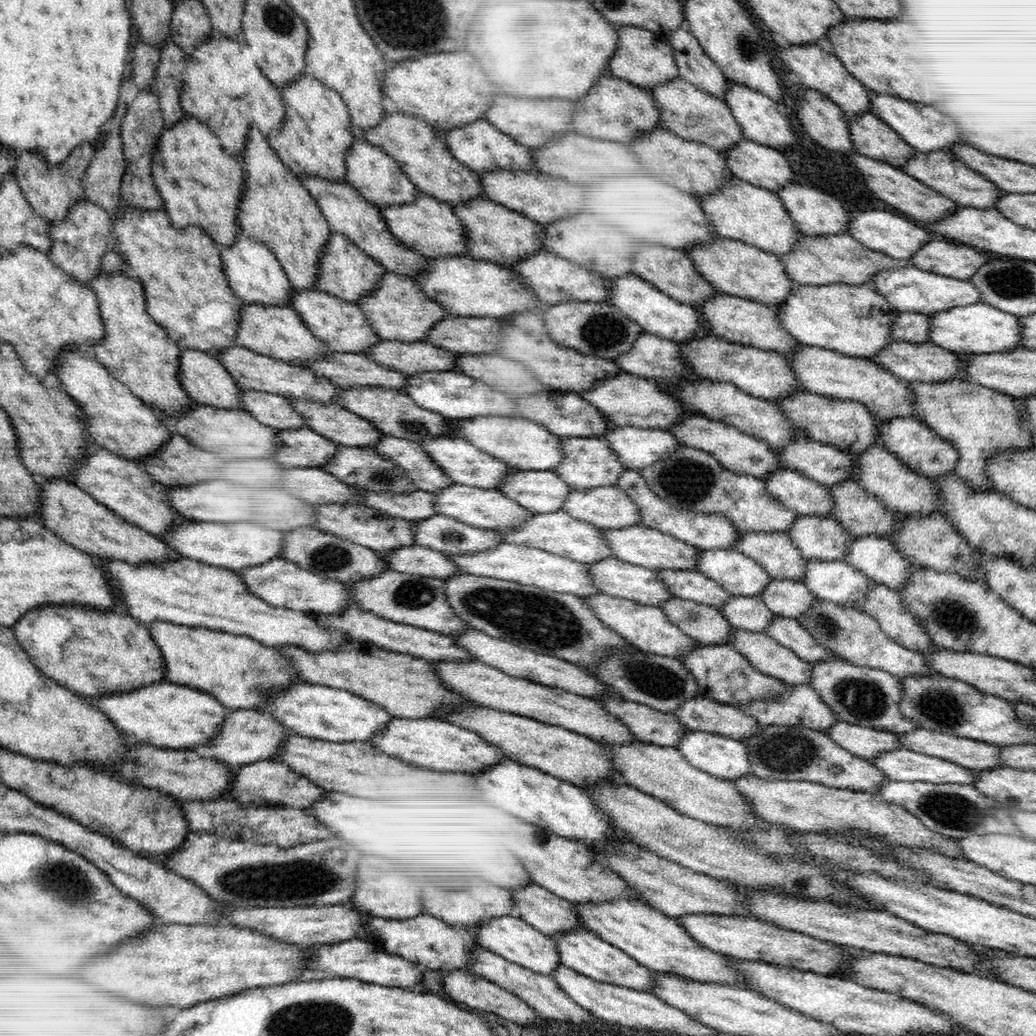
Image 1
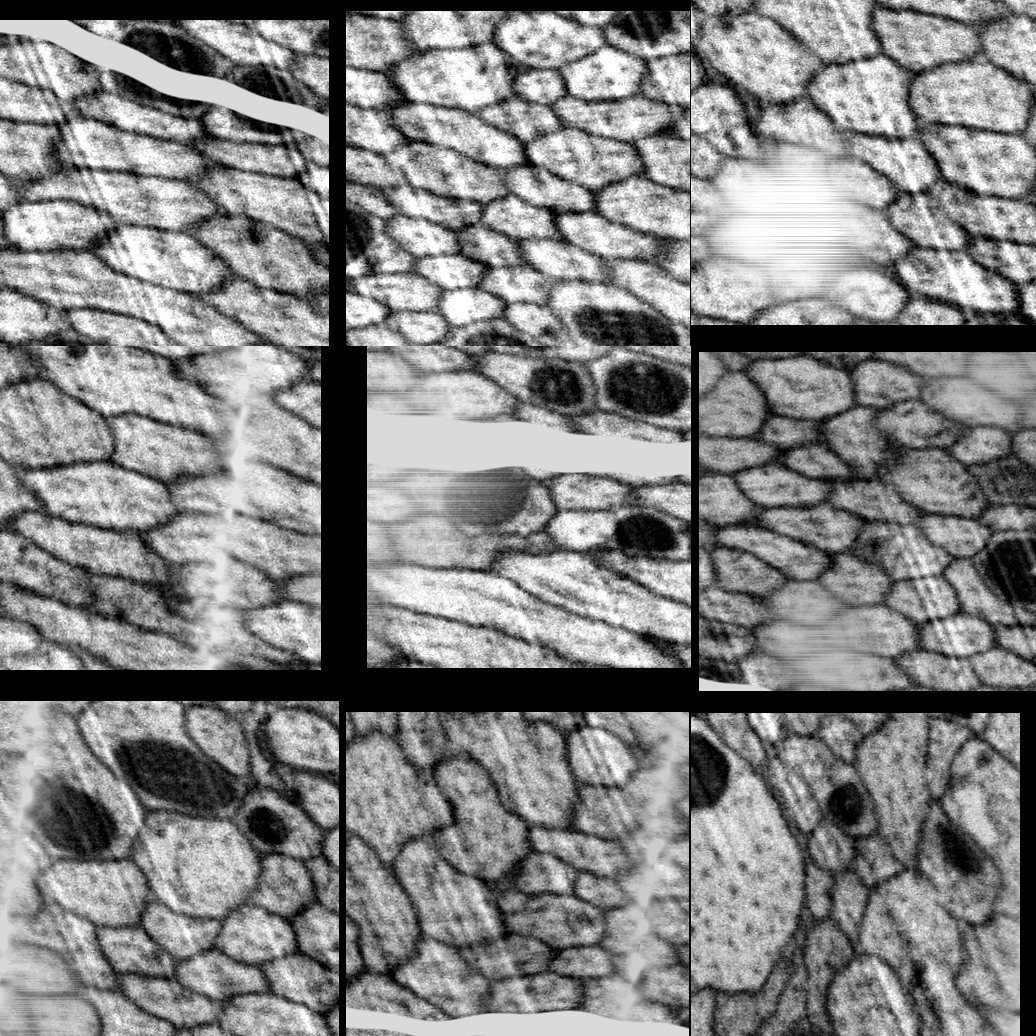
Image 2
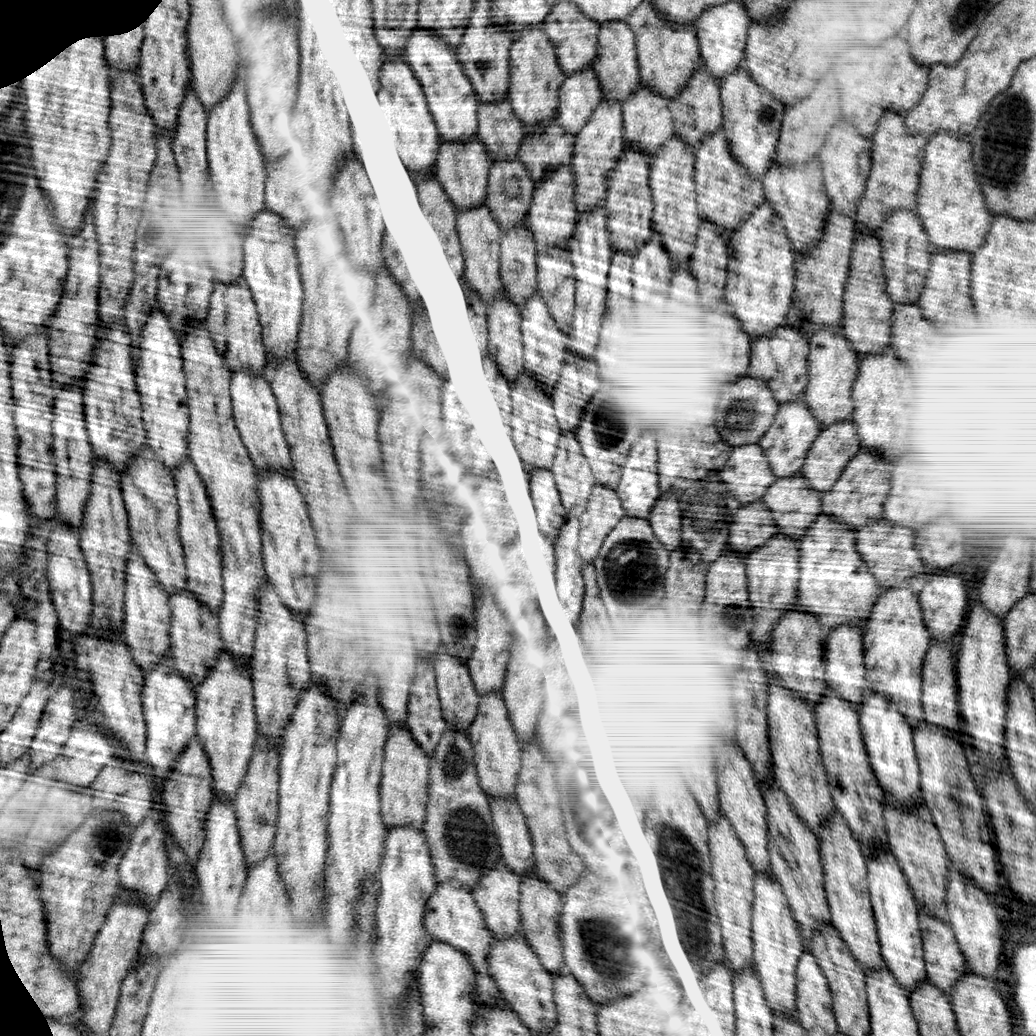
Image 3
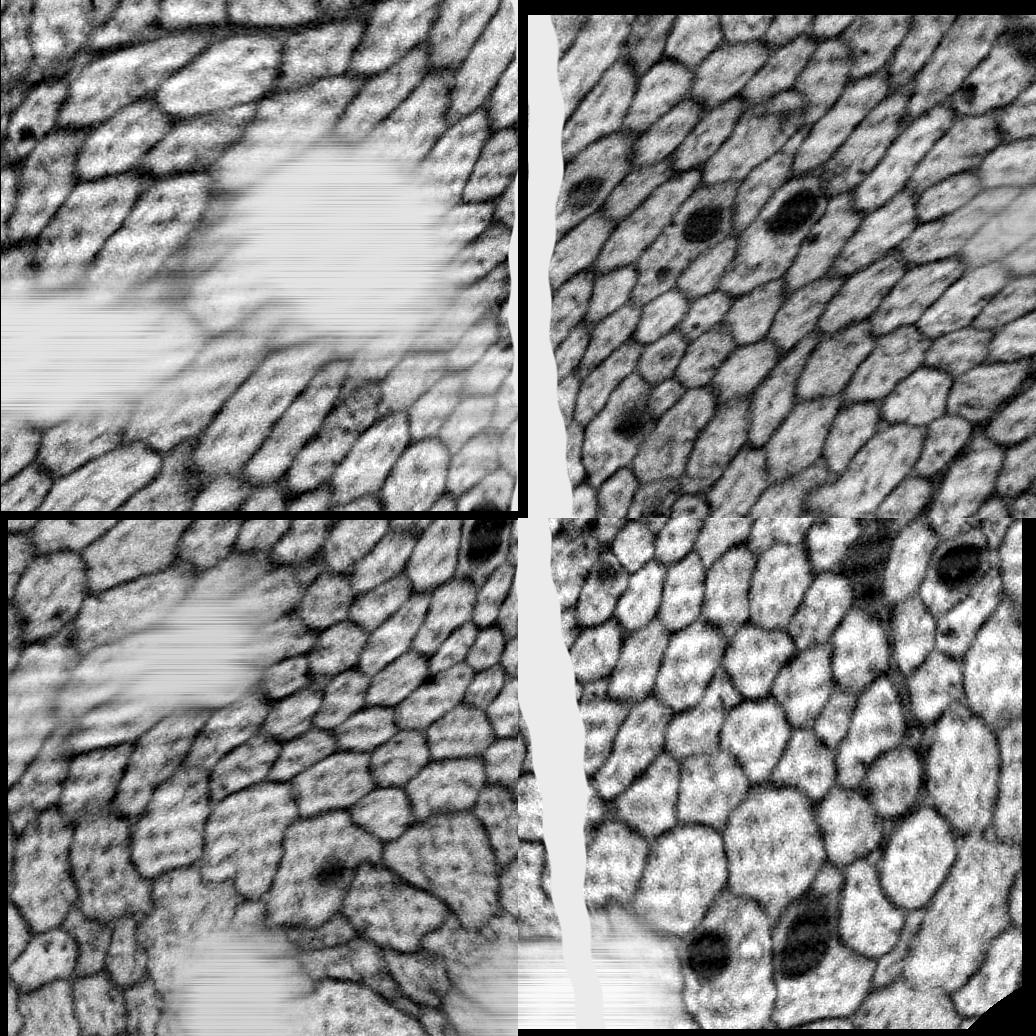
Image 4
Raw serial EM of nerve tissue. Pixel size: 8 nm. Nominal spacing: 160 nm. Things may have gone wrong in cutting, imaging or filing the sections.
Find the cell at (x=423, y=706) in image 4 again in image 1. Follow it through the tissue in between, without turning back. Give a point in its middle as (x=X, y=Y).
(x=407, y=358)

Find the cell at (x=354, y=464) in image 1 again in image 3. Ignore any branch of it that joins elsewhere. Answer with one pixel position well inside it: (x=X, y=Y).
(x=551, y=216)

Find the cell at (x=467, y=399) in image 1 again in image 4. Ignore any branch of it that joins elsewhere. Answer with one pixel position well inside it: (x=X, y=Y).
(x=454, y=649)

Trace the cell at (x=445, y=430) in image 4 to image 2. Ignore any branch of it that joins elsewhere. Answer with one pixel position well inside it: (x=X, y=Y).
(x=959, y=636)

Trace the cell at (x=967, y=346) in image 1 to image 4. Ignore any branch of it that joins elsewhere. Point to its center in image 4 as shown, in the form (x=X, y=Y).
(x=918, y=398)

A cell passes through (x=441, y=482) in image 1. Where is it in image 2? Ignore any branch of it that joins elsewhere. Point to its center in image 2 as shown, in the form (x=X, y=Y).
(x=736, y=571)

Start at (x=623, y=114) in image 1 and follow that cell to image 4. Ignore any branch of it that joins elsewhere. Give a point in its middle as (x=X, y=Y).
(x=756, y=734)

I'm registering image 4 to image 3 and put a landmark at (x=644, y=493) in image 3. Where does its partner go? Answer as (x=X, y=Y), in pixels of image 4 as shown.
(x=603, y=485)

